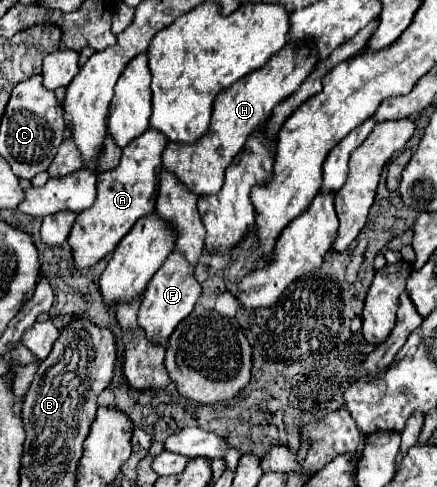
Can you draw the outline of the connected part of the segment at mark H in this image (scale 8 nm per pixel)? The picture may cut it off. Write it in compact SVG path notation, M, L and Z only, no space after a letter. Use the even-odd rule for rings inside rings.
M287 44L283 52L277 52L277 56L273 56L273 60L265 64L265 68L251 72L249 76L245 76L245 80L235 82L227 92L221 92L217 96L209 132L199 144L167 144L163 152L163 170L175 174L193 194L217 194L223 186L225 168L243 150L247 138L265 126L273 108L279 102L287 100L301 86L301 82L313 72L315 64L315 52L309 46Z

